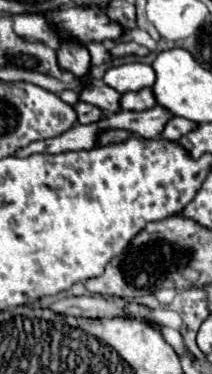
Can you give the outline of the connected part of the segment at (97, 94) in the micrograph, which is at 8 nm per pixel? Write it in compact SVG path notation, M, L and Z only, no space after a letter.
M90 82L90 84L82 86L80 100L88 102L88 104L94 104L94 106L110 112L110 114L118 112L118 108L120 108L120 104L118 104L120 102L120 92L116 92L110 86L98 84L98 82Z

